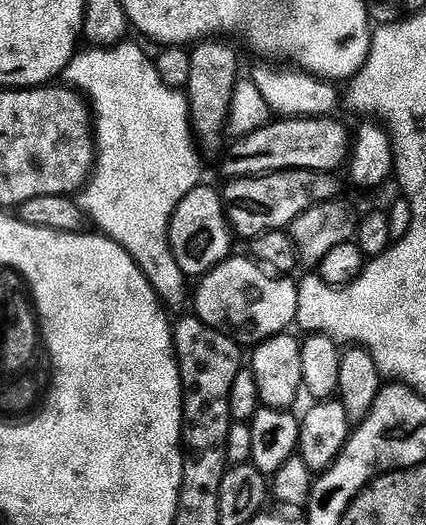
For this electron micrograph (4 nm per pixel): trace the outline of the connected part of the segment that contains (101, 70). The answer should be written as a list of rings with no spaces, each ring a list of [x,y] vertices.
[[[132,40],[119,42],[117,46],[105,46],[103,48],[84,48],[72,55],[72,59],[68,61],[68,67],[64,69],[62,75],[63,81],[67,83],[71,89],[79,92],[90,103],[92,117],[94,119],[94,141],[96,144],[96,164],[92,168],[92,177],[88,183],[84,185],[83,190],[79,191],[78,201],[81,210],[84,211],[84,217],[89,223],[92,222],[99,233],[112,238],[120,245],[123,250],[132,257],[140,266],[140,271],[148,277],[149,284],[154,288],[154,292],[160,297],[161,303],[165,307],[180,306],[184,301],[189,301],[190,294],[184,289],[190,286],[189,279],[182,272],[182,268],[178,268],[178,260],[174,256],[174,252],[170,248],[170,240],[168,239],[168,229],[170,228],[170,220],[174,216],[174,212],[178,208],[178,204],[182,204],[182,200],[187,194],[201,185],[204,174],[204,166],[200,163],[200,154],[196,151],[198,147],[197,139],[194,137],[192,129],[192,119],[188,113],[188,96],[184,90],[172,90],[162,80],[162,76],[158,74],[158,68],[155,61],[140,46],[135,46]]]

